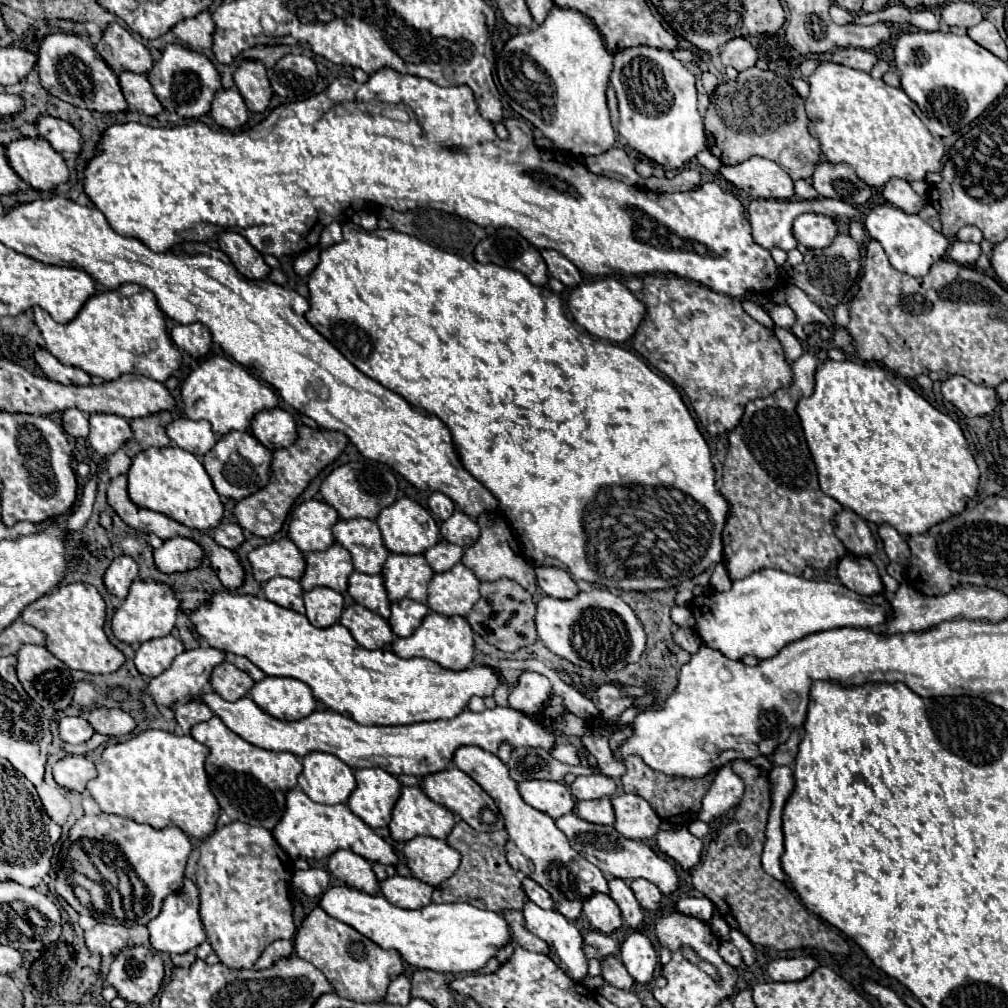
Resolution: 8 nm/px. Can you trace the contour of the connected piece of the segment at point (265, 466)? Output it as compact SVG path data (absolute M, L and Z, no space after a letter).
M228 432L202 458L202 464L220 496L232 498L232 500L242 500L258 490L266 488L266 484L270 482L270 476L272 476L270 460L272 460L272 452L264 444L260 444L252 434Z

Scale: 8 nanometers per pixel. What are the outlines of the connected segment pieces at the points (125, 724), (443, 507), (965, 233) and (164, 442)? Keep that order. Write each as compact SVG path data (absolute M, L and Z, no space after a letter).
M94 708L86 720L98 734L126 736L136 728L136 722L120 708Z
M432 492L428 498L428 508L434 516L438 516L440 520L446 520L454 512L454 502L442 492Z
M964 226L964 228L958 232L958 240L980 244L980 242L984 240L984 236L982 236L982 232L980 232L976 226Z
M158 412L146 418L130 420L132 426L132 440L124 444L124 452L134 458L138 452L144 452L152 446L168 446L170 438L166 434L166 426L172 422L170 412Z

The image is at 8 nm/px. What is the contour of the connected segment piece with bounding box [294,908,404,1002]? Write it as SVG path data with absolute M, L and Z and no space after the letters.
M314 908L300 924L294 940L296 954L324 972L334 994L358 1002L384 1002L390 980L404 972L404 960L394 950L382 950L378 944L350 928L348 924L328 916L322 908Z

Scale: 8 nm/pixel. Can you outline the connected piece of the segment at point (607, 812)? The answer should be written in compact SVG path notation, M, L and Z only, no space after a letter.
M610 798L578 802L576 804L576 814L582 820L592 822L592 824L602 824L602 826L612 826L614 824L614 808L610 804Z

